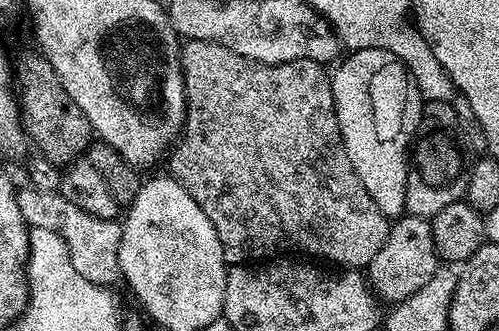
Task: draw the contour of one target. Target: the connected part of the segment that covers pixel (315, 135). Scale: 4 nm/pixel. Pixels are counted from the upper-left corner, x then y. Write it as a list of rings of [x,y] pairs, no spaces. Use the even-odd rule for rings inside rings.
[[[190,39],[182,46],[181,68],[185,70],[185,124],[181,126],[180,136],[168,152],[168,174],[177,179],[179,185],[183,185],[183,189],[187,189],[187,193],[191,193],[195,201],[199,201],[199,209],[203,209],[203,213],[211,217],[219,245],[223,245],[226,264],[245,265],[262,257],[277,257],[282,253],[293,253],[289,251],[302,251],[305,255],[318,255],[329,263],[338,263],[336,266],[341,269],[368,268],[375,253],[379,253],[379,249],[383,249],[387,241],[391,219],[381,212],[375,201],[371,201],[371,193],[363,189],[363,181],[359,181],[359,173],[355,173],[347,157],[337,120],[330,72],[322,64],[310,59],[296,59],[286,63],[256,63],[254,59],[248,59],[239,53],[231,53],[231,49],[221,43],[208,43],[202,39]]]

